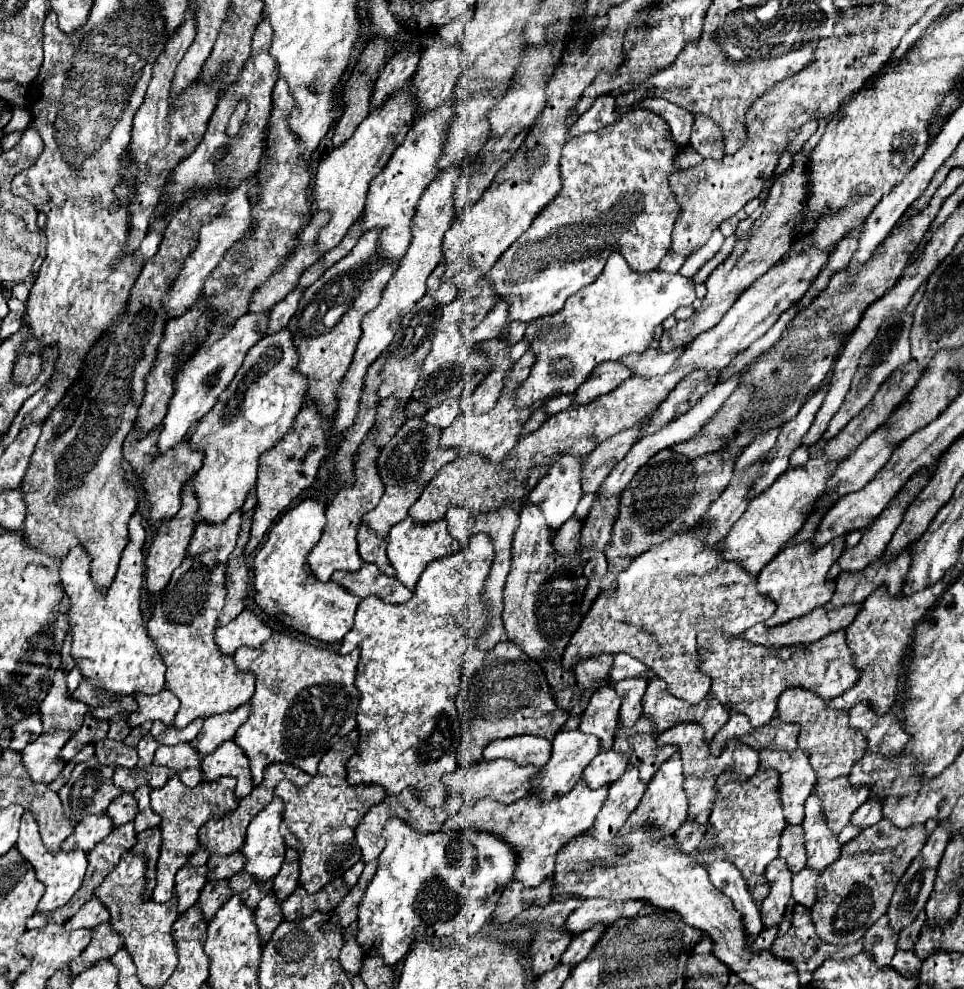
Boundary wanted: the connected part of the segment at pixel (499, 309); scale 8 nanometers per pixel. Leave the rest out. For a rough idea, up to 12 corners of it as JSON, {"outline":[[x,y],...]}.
{"outline":[[498,301],[468,345],[498,337],[510,325],[508,301]]}

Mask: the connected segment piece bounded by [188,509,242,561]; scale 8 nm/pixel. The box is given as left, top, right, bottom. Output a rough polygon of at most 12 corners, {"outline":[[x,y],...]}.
{"outline":[[240,509],[224,523],[196,523],[188,547],[204,553],[220,547],[228,561],[240,535]]}

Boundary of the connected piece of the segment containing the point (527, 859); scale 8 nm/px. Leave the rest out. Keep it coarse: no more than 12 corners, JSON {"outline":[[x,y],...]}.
{"outline":[[578,781],[542,801],[484,797],[444,829],[484,829],[522,859],[514,879],[534,887],[554,855],[594,825],[608,785]]}

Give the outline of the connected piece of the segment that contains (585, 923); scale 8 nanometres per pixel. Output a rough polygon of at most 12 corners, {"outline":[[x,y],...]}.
{"outline":[[584,899],[564,929],[582,933],[594,923],[616,923],[644,905],[626,899],[606,905],[606,899]]}

